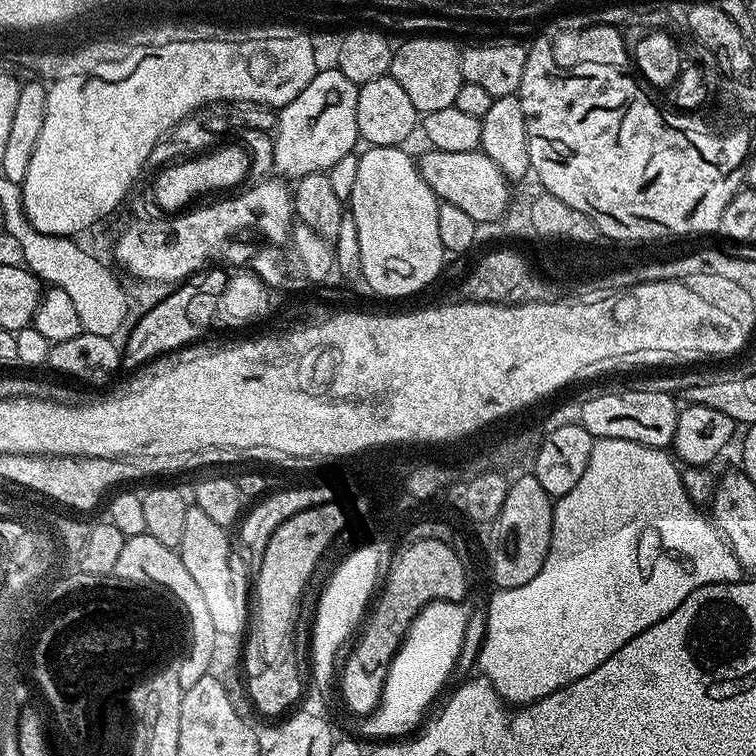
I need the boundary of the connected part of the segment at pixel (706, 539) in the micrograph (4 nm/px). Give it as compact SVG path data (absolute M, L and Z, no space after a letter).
M596 440L590 450L590 462L586 462L586 471L582 478L578 478L574 490L555 501L552 510L552 537L546 562L542 562L542 570L538 570L538 574L534 574L534 578L530 578L526 586L496 588L493 591L494 594L486 605L487 632L480 648L478 668L484 671L481 672L483 679L489 680L497 694L509 705L532 704L535 700L554 694L554 690L570 686L570 682L590 674L590 670L598 670L598 666L602 666L602 662L606 662L610 654L618 654L618 650L622 650L622 646L626 646L630 638L642 634L642 630L654 626L654 622L662 622L671 612L678 610L678 606L682 606L682 602L686 602L686 598L690 598L694 590L707 584L734 584L741 579L742 569L732 545L721 536L715 523L705 513L705 517L700 513L703 511L686 494L686 486L682 486L680 477L681 469L676 468L677 461L671 455L668 457L668 454L659 448L629 440Z

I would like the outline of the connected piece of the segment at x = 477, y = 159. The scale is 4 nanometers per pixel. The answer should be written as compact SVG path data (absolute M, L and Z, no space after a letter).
M428 150L425 153L424 157L419 157L418 167L437 201L458 206L458 210L470 214L470 218L474 218L480 226L491 220L499 221L508 211L508 205L514 196L514 192L508 189L510 181L483 151L450 154Z

